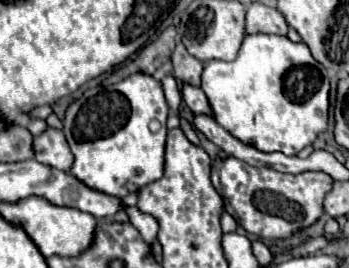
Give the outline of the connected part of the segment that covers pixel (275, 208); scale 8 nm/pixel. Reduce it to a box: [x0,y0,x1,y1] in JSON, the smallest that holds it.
[211,156,332,238]

